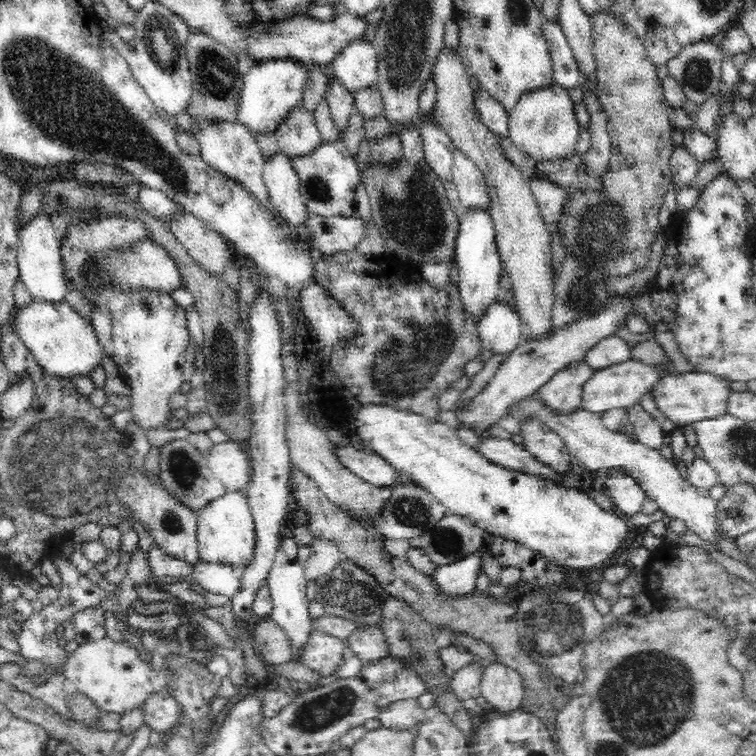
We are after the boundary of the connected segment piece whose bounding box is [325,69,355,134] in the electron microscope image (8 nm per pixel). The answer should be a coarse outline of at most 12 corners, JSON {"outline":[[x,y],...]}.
{"outline":[[331,69],[325,100],[340,134],[355,114],[353,94]]}

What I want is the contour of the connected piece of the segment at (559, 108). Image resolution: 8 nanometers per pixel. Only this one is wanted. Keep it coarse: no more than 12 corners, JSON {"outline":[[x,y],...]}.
{"outline":[[569,92],[523,95],[507,112],[509,138],[535,162],[576,153]]}

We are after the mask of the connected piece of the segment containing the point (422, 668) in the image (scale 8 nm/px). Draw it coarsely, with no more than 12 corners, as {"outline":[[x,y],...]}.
{"outline":[[389,598],[382,625],[389,654],[416,671],[471,740],[473,717],[448,690],[434,627]]}

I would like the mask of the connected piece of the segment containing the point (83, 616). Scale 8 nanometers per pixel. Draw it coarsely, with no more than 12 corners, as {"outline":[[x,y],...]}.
{"outline":[[86,608],[76,612],[78,645],[103,640],[105,611]]}

